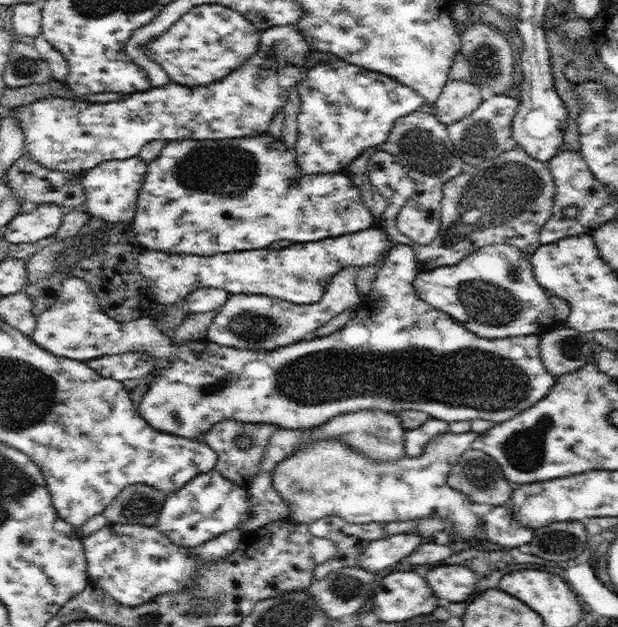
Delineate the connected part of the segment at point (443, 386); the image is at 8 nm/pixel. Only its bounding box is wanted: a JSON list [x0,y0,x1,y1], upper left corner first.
[30,246,555,442]

